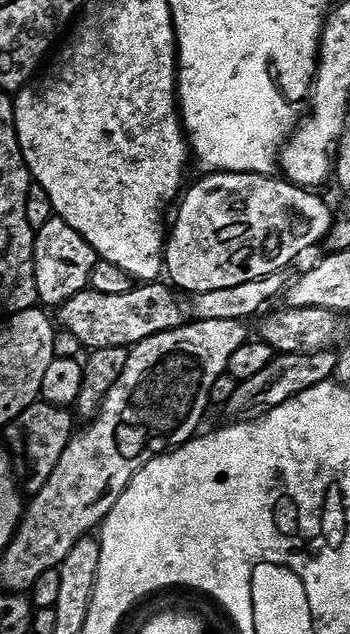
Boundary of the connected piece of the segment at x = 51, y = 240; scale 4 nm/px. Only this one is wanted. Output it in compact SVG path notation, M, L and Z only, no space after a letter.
M52 217L45 225L34 228L33 269L35 284L39 294L38 302L43 305L64 303L73 293L84 290L89 284L89 273L93 273L93 265L97 258L95 251L64 219Z

